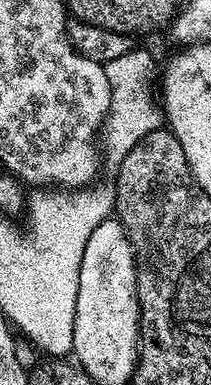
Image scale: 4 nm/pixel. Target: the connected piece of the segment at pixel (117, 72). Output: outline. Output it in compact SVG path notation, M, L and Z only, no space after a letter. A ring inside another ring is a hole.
M132 48L125 52L125 56L117 56L117 60L109 60L104 65L103 71L109 80L111 103L107 109L105 123L105 150L112 154L115 160L123 158L149 132L160 129L165 118L161 113L160 103L151 95L151 54L147 50Z

